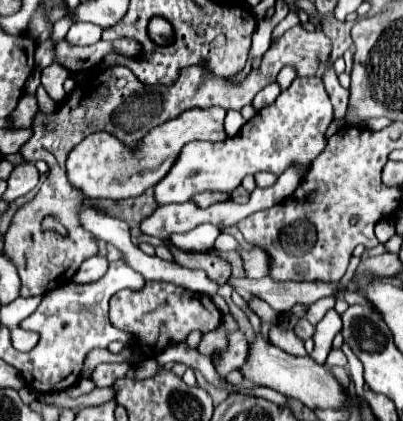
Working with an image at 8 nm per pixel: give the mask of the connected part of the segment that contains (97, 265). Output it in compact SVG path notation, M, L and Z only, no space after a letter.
M94 255L80 265L80 269L76 271L76 275L72 279L74 279L74 283L86 285L86 283L92 283L92 281L98 281L106 273L106 269L108 269L108 261L104 257Z

